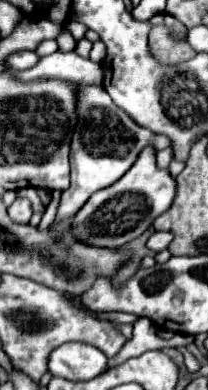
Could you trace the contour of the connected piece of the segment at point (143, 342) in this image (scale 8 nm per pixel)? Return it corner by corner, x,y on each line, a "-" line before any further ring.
140,317
140,319
134,321
134,337
122,347
122,351
120,351
116,357
112,357
112,359
108,361
106,371
108,371
110,367
116,367
118,363
124,363
124,361
130,359
130,357
142,355
144,351
150,351
150,349
164,349
164,347
180,347
180,345
186,345
186,343
190,343
190,337
184,337
184,335
176,335
172,341
166,341
166,339
158,337
158,335
156,335
156,327
154,327
148,319

